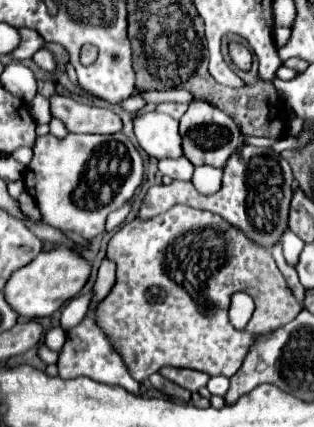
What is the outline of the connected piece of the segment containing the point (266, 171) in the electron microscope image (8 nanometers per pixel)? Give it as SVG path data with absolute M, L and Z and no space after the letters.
M239 144L223 168L221 188L215 194L199 194L191 182L183 180L173 180L169 186L153 186L141 204L139 218L153 218L161 212L167 212L175 204L189 204L193 208L203 208L223 216L227 222L243 230L253 242L271 248L287 228L289 202L293 196L291 184L293 172L281 154L275 154L271 148L263 146Z

